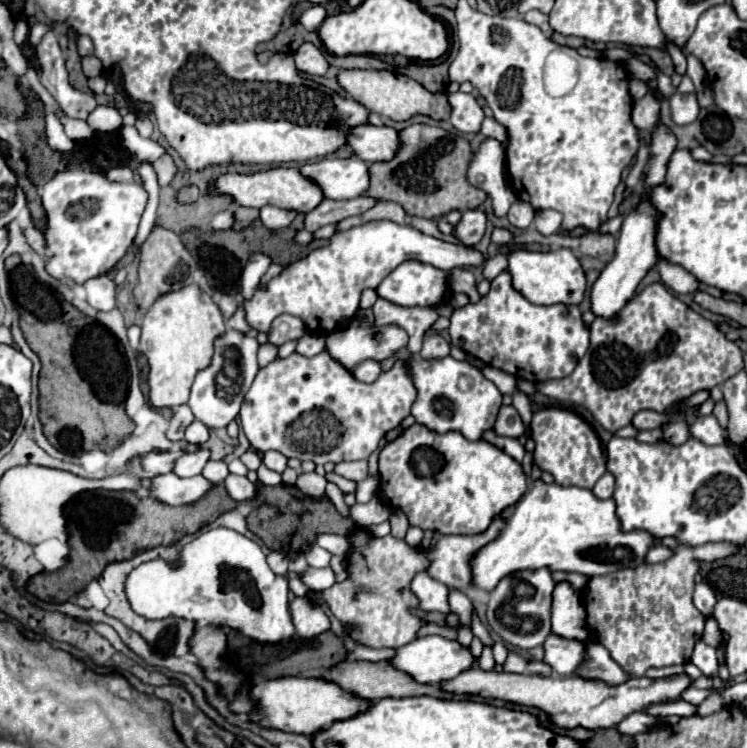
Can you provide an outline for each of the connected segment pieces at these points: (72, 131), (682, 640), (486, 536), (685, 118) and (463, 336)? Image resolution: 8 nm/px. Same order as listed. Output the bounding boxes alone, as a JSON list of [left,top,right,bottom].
[[59,116,95,140],[583,544,705,676],[421,506,515,592],[669,92,699,124],[449,272,589,382]]

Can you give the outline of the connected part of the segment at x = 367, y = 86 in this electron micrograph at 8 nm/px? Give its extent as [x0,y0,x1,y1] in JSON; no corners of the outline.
[337,70,451,120]

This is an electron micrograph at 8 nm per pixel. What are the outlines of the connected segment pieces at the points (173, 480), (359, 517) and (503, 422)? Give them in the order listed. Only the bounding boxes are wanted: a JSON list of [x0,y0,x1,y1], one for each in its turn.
[[143,474,213,506],[349,498,389,526],[493,404,527,438]]

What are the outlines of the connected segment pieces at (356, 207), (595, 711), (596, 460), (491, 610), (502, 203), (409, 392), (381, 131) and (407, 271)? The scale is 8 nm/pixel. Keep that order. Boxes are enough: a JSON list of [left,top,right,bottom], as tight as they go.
[[303,196,377,232],[441,668,691,730],[529,406,607,490],[487,568,555,650],[467,138,517,218],[241,352,417,464],[345,124,397,162],[377,260,447,306]]

